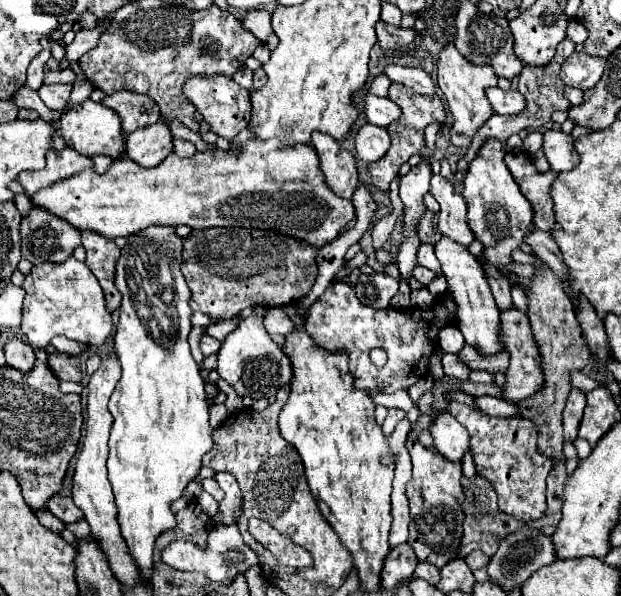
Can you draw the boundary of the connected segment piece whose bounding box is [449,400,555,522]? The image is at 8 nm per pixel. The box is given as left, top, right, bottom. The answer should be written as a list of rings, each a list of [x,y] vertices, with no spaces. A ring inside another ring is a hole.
[[[455,400],[449,404],[449,412],[469,430],[477,474],[493,484],[499,496],[499,510],[523,522],[539,520],[547,508],[545,480],[555,462],[537,450],[537,426],[529,418],[495,418]]]

